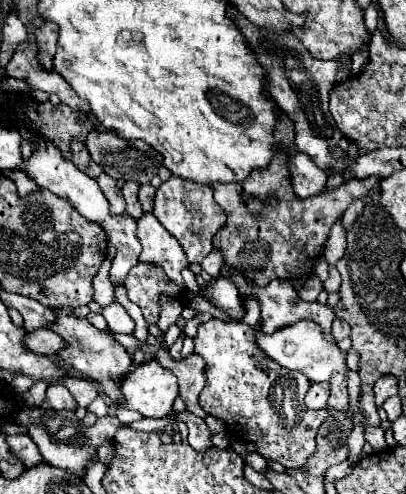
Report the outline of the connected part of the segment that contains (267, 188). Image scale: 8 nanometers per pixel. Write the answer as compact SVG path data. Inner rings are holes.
M276 150L276 156L272 158L272 162L268 164L268 168L264 170L252 170L250 176L244 182L216 182L214 184L214 200L224 208L228 222L226 226L216 234L214 238L214 248L220 248L224 254L224 262L232 268L236 268L238 272L242 272L248 280L252 280L258 286L268 284L270 280L278 278L278 280L306 280L314 274L314 266L322 254L322 248L328 240L330 228L336 224L336 220L342 218L344 210L354 202L360 200L364 196L368 196L368 192L372 190L372 186L376 186L380 182L380 176L368 176L368 178L352 178L348 182L342 182L338 188L332 190L322 190L320 194L312 196L312 198L298 198L292 190L290 184L290 172L288 172L288 164L286 164L286 154ZM244 194L250 194L254 198L260 198L264 208L260 214L252 214L246 208L244 202Z

